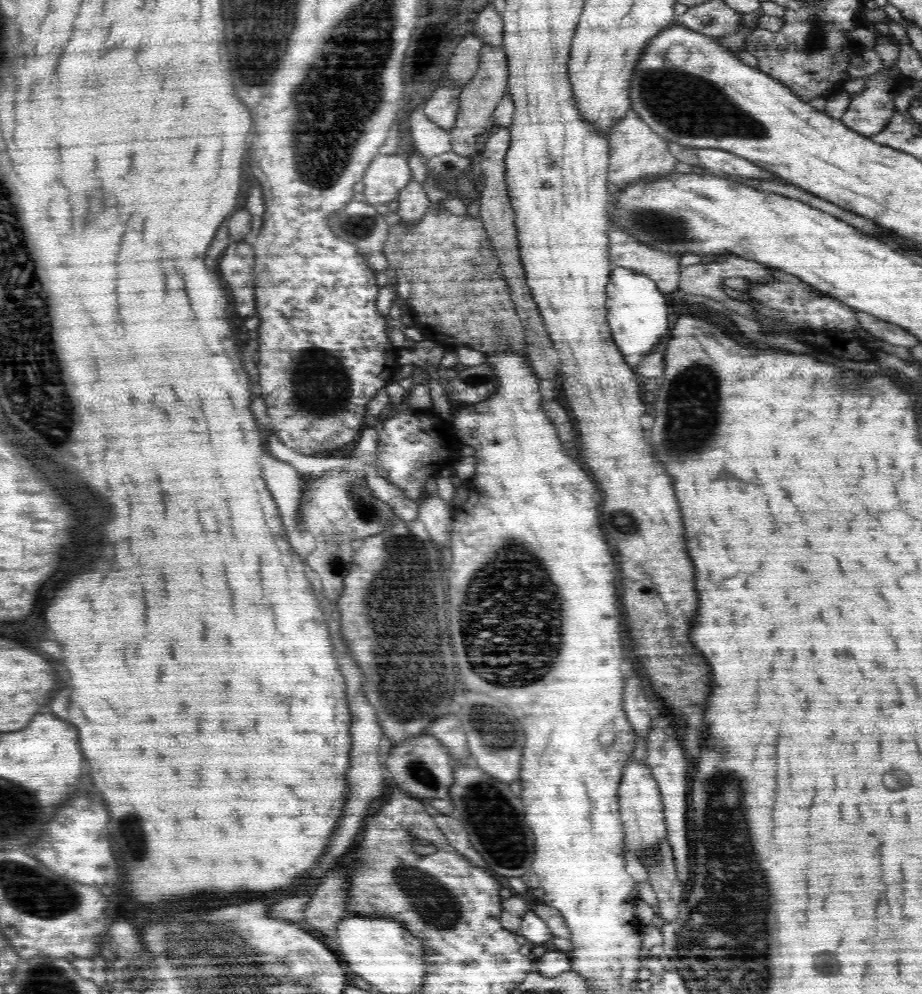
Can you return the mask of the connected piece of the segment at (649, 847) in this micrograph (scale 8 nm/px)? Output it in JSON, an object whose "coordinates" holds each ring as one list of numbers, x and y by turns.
{"coordinates":[[630,759,624,766,621,776,620,788,618,788,619,811,625,831,625,844,634,851,639,862,648,863,653,861,651,856,660,839,666,835,666,822,663,816,663,802,657,781,652,775,651,769,637,759]]}

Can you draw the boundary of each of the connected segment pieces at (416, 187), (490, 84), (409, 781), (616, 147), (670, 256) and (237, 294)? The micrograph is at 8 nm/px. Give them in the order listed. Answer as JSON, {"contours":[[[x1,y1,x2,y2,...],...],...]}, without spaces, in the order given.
{"contours":[[[412,179,400,191,397,200,399,202,397,213,403,223,417,223,424,216,428,206,431,205,422,183,415,179]],[[484,44,480,51,480,62,475,78,468,82,468,86,462,89,459,96,459,110,454,128,449,130,451,151,458,156,472,157,476,152,476,138,487,132,491,133,494,128,493,116,495,108,500,104,504,94,509,90,507,87,509,70,503,45]],[[424,732,388,747,383,756,384,774,388,783,425,802,433,798,449,798,450,786,454,784,454,763,450,749,442,741]],[[630,109,607,130,608,172,607,187,610,205,618,200,620,188,644,180,646,176,666,176,676,170,677,158,668,150,668,140,656,134,639,116]],[[616,224,612,226,607,232,609,238,608,256,611,264,616,264,618,268,627,268,633,270,636,273,644,274,648,278,654,280,654,283,658,286,658,290,662,293,676,292,676,288,679,289,679,282,681,276,680,253,668,253,668,251,662,251,648,245,648,243,640,242,634,238,634,235,630,236,628,231,624,232,622,228,618,228]],[[232,242,220,262,220,276,228,282,236,312,240,316,256,314,256,274,254,274,254,250,250,244]]]}

